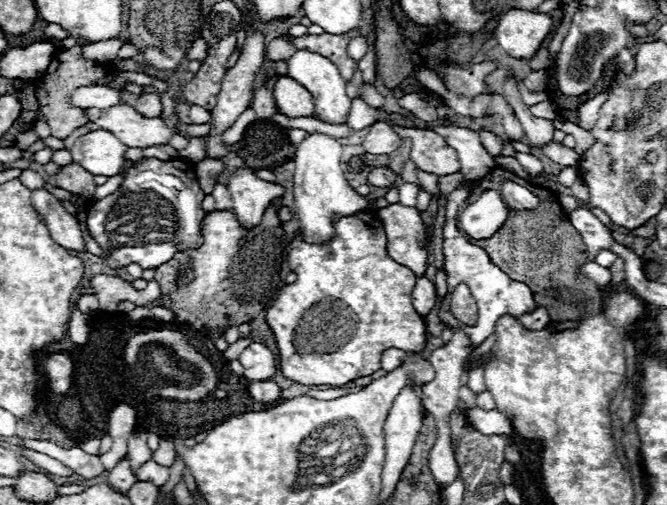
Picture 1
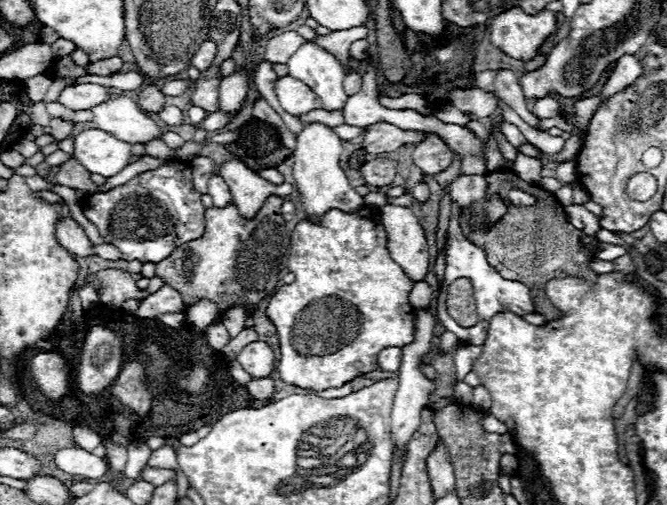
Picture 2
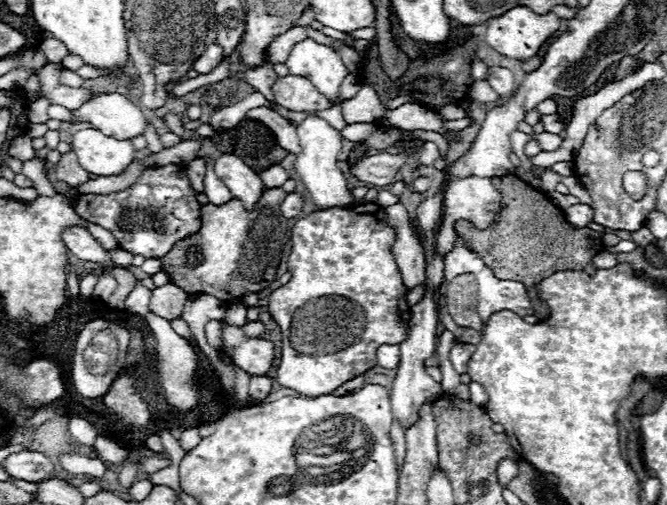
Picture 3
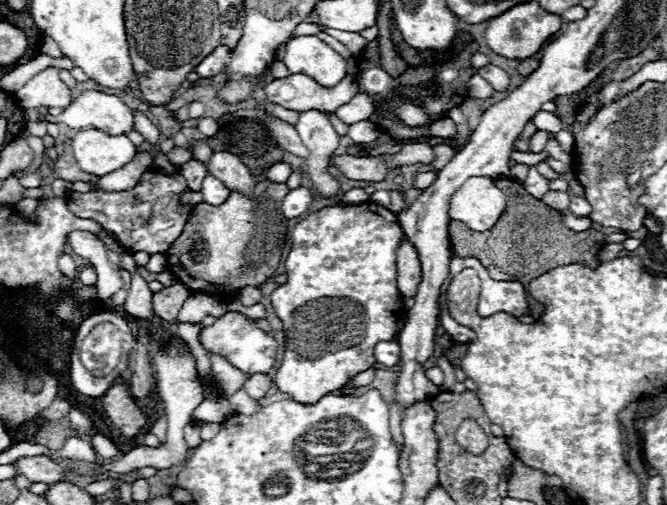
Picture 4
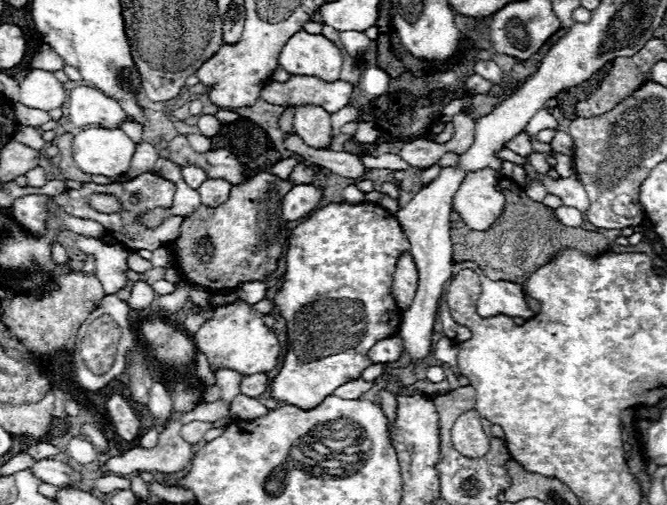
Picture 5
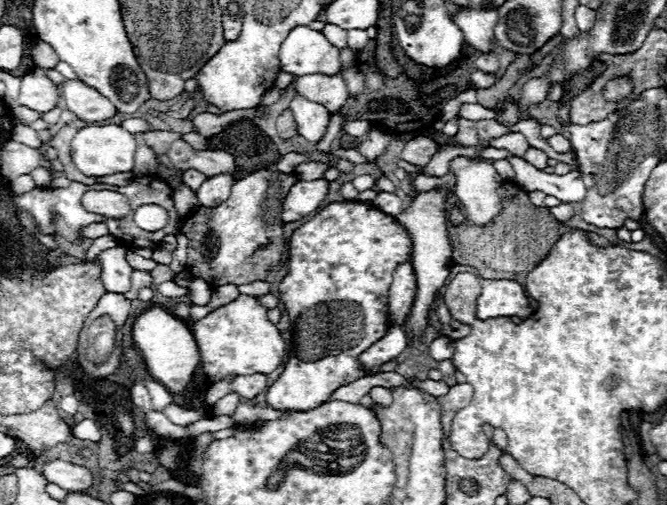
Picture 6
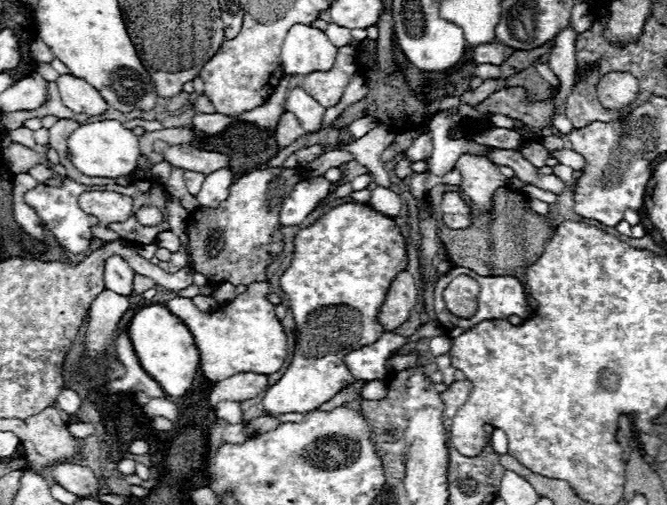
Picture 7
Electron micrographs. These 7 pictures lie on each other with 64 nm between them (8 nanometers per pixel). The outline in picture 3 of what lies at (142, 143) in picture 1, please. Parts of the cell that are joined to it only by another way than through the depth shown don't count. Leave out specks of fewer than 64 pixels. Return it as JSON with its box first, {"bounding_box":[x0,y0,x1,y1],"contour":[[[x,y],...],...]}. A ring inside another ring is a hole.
{"bounding_box":[70,94,144,140],"contour":[[[98,94],[86,100],[80,108],[70,110],[78,122],[90,122],[106,136],[130,140],[144,130],[142,112],[122,94]]]}

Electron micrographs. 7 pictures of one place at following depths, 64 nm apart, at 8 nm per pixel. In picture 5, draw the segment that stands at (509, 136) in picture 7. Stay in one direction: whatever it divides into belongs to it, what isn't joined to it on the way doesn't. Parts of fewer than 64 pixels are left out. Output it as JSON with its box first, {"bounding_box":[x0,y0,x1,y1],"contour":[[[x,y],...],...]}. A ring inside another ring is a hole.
{"bounding_box":[504,134,532,158],"contour":[[[516,134],[510,142],[506,142],[504,144],[508,150],[512,150],[512,152],[516,152],[518,156],[522,156],[522,158],[526,158],[530,152],[532,152],[532,146],[530,146],[530,138],[526,136],[526,134]]]}

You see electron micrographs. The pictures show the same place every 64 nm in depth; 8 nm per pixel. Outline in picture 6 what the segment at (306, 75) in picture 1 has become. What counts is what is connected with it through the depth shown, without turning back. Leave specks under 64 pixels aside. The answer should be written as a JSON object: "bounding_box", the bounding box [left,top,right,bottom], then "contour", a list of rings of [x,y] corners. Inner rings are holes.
{"bounding_box":[280,26,340,76],"contour":[[[296,26],[282,42],[280,68],[294,76],[336,74],[340,70],[340,52],[322,32]]]}

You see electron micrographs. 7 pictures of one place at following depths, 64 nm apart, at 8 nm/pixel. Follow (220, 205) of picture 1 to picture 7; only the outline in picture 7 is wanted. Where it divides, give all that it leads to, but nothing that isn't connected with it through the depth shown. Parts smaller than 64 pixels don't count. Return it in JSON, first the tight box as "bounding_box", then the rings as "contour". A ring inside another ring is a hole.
{"bounding_box":[196,168,234,208],"contour":[[[220,168],[206,176],[200,192],[196,194],[196,200],[200,206],[216,208],[220,202],[228,198],[228,188],[234,182],[234,172],[230,168]]]}

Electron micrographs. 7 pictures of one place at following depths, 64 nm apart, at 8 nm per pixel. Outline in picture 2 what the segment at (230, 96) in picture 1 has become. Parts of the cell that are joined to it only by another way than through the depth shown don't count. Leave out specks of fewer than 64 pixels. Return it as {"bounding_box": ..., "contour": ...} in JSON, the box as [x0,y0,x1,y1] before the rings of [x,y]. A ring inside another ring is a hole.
{"bounding_box":[220,70,250,112],"contour":[[[244,70],[224,78],[220,82],[220,110],[226,110],[226,112],[238,110],[240,104],[246,100],[248,82],[250,82],[250,74]]]}

